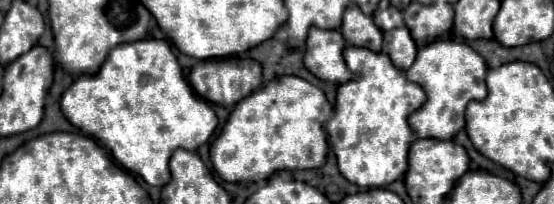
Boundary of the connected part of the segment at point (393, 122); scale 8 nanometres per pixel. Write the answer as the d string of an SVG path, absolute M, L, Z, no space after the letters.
M346 47L346 65L360 73L360 79L342 83L336 95L334 117L326 123L328 141L338 157L340 173L358 187L386 187L404 177L408 167L408 149L414 139L408 127L408 115L424 103L420 85L406 79L386 53Z

